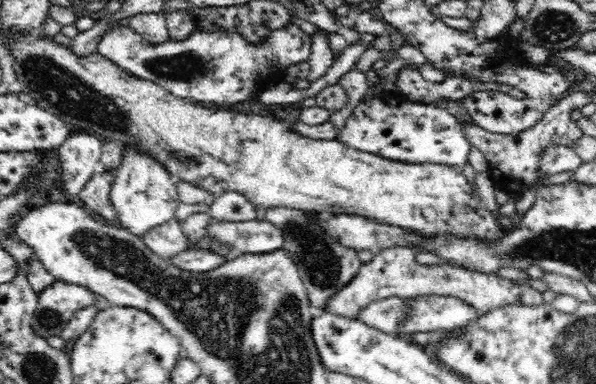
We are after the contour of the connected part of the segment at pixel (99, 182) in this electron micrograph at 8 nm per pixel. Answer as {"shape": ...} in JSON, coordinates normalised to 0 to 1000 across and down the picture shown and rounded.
{"shape":[[[178,440],[171,451],[156,453],[133,497],[133,518],[146,544],[169,560],[173,570],[190,570],[196,563],[195,544],[185,521],[185,487],[191,474],[191,445]]]}

